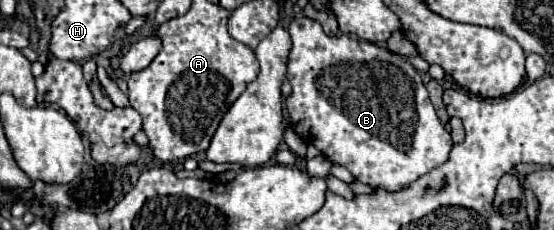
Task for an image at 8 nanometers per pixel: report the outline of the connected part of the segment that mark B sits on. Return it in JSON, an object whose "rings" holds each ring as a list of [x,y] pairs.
{"rings":[[[298,18],[298,20],[292,20],[290,24],[290,36],[292,36],[292,48],[290,48],[290,56],[288,56],[288,80],[292,84],[292,94],[286,98],[286,110],[290,114],[290,122],[294,124],[294,130],[298,134],[302,134],[306,138],[306,132],[312,140],[312,144],[322,152],[326,154],[326,158],[330,158],[334,164],[340,164],[344,168],[348,168],[356,180],[372,186],[372,188],[386,188],[388,192],[398,192],[398,190],[404,190],[408,188],[414,180],[418,180],[420,176],[428,174],[430,170],[434,170],[436,166],[444,164],[448,160],[448,154],[452,150],[452,138],[450,138],[450,132],[446,132],[446,128],[440,124],[436,112],[434,112],[434,106],[432,102],[428,100],[428,92],[422,84],[422,78],[420,74],[416,72],[414,66],[410,66],[402,56],[378,46],[378,44],[372,44],[372,42],[362,42],[358,38],[350,38],[350,36],[326,36],[322,26],[316,22],[316,20],[310,20],[310,18]]]}

